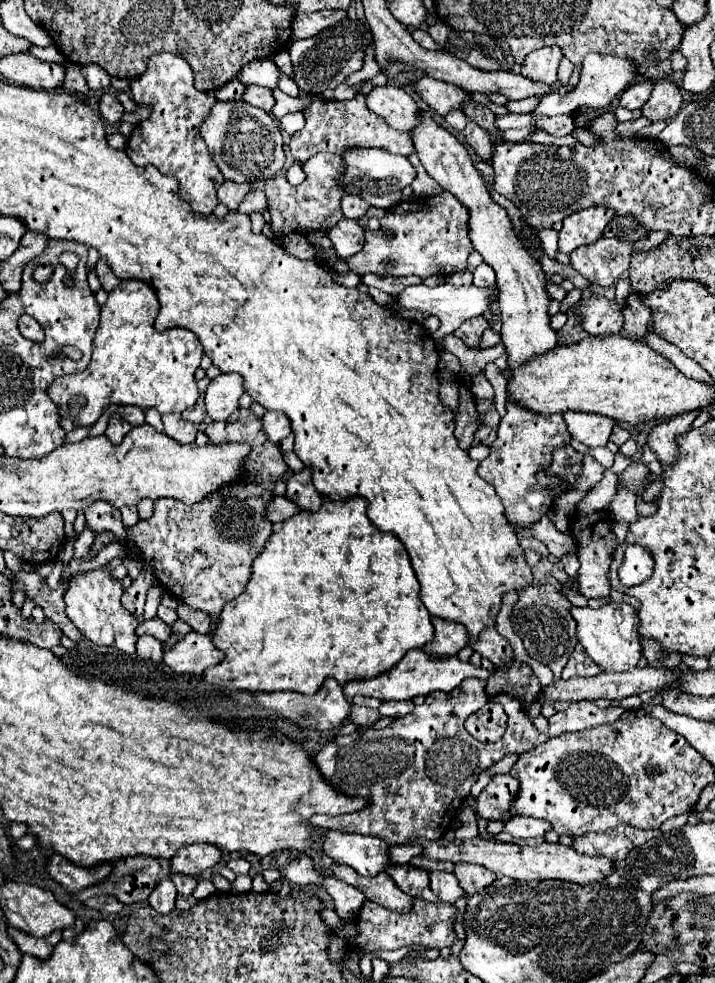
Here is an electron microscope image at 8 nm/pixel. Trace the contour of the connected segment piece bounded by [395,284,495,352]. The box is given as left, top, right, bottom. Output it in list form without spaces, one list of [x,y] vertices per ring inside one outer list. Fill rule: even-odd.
[[[423,284],[419,286],[409,286],[405,288],[397,298],[395,298],[395,304],[399,304],[399,308],[405,308],[405,310],[419,310],[423,314],[433,314],[441,320],[441,326],[439,330],[433,334],[435,338],[435,344],[439,348],[439,352],[443,352],[443,338],[447,334],[453,334],[465,320],[469,318],[475,318],[475,316],[481,316],[483,312],[489,310],[489,302],[493,298],[495,290],[491,288],[477,288],[477,286],[453,286],[453,284],[439,284],[435,288],[427,288]]]

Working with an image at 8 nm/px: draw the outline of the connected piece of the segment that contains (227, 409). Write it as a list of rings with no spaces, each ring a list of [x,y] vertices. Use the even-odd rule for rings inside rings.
[[[237,374],[215,376],[205,392],[205,408],[211,420],[227,420],[239,408],[243,380]]]

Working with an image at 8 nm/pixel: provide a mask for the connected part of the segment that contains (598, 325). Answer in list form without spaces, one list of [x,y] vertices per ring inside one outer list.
[[[591,296],[573,306],[573,314],[581,320],[581,328],[591,336],[619,334],[623,328],[621,306],[615,300]]]

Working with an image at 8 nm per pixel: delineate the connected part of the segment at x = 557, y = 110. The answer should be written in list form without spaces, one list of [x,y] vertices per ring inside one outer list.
[[[587,54],[583,58],[583,66],[581,66],[581,76],[579,76],[579,84],[575,90],[567,92],[567,94],[557,94],[557,92],[549,92],[541,98],[541,104],[537,106],[535,114],[541,116],[559,116],[559,114],[573,114],[579,108],[607,108],[615,98],[619,98],[621,92],[625,92],[625,88],[629,88],[637,78],[637,62],[629,60],[629,58],[619,58],[619,56],[609,56],[609,54]]]

